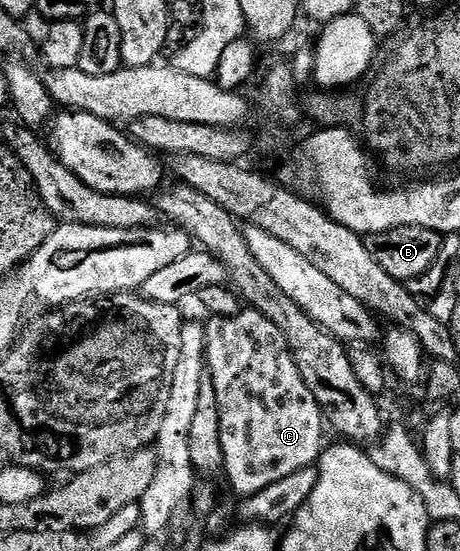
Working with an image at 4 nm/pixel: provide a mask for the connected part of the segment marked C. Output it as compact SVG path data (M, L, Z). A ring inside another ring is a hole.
M249 307L231 317L210 317L206 326L206 368L220 407L220 447L224 451L222 468L238 497L262 491L271 483L315 464L324 448L324 418L320 403L308 391L290 354L280 327Z

